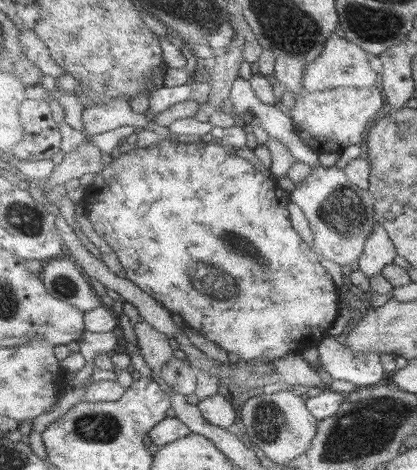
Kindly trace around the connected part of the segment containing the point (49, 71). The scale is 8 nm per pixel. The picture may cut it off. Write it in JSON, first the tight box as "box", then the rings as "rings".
{"box":[20,27,66,78],"rings":[[[25,27],[20,37],[20,44],[23,52],[41,68],[45,75],[56,78],[66,74],[63,67],[59,66],[57,60],[51,56],[49,46],[39,38],[34,28]]]}

